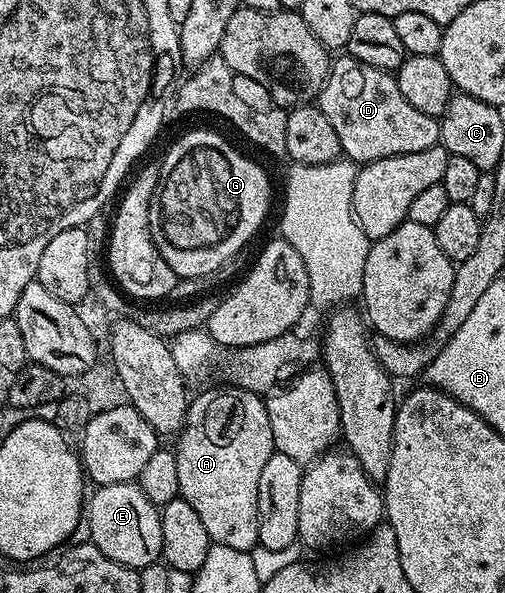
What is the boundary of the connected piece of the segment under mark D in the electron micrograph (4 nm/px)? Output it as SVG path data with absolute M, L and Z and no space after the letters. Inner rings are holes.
M349 55L333 58L324 87L317 95L316 106L332 123L342 153L354 163L388 159L388 155L412 155L412 151L428 151L428 147L440 141L439 118L416 111L416 107L400 95L398 78L393 72L368 67L368 63L360 63Z

